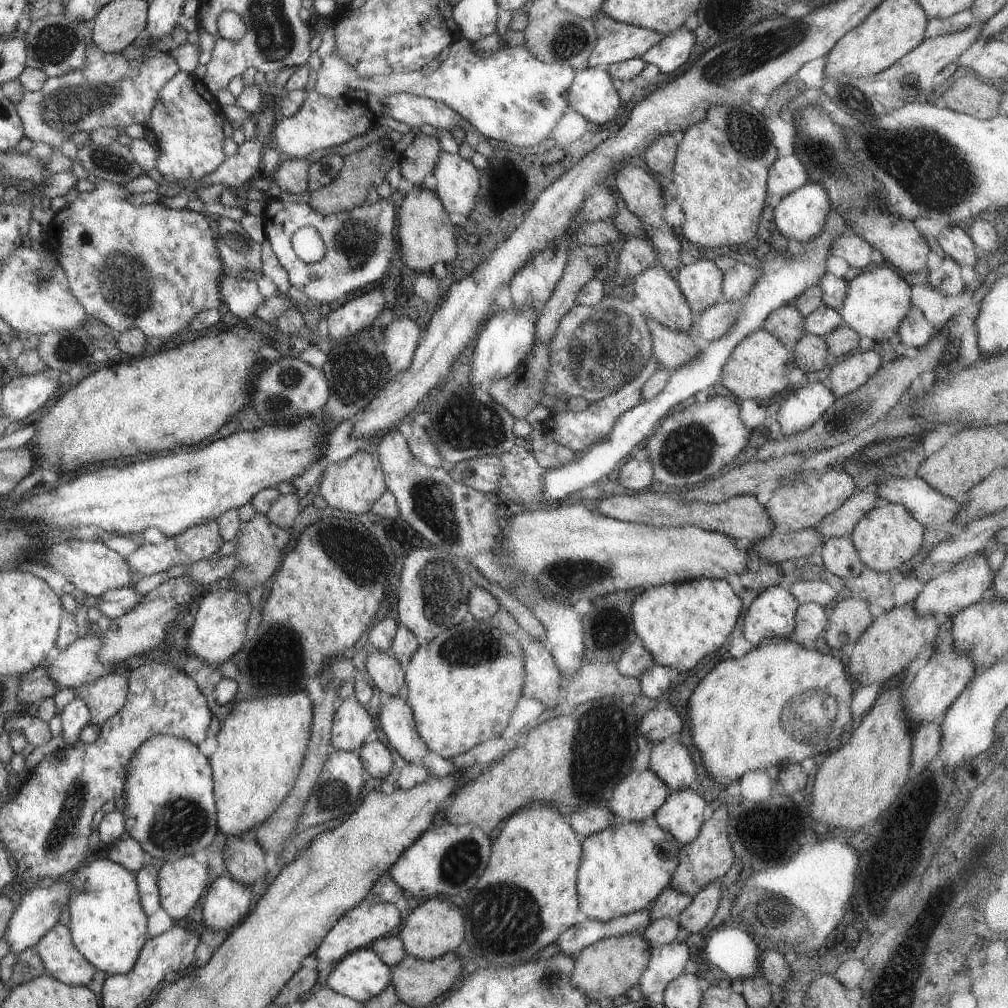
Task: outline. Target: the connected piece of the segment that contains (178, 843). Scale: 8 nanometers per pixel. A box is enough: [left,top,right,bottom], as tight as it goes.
[96,735,218,860]

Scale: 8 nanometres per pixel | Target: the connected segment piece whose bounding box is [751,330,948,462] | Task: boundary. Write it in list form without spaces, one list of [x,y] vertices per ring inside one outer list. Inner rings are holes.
[[[939,330],[935,332],[930,340],[923,346],[914,350],[912,356],[903,356],[895,358],[882,366],[865,383],[855,388],[851,393],[837,398],[824,412],[805,430],[795,432],[795,434],[779,435],[773,440],[763,442],[751,457],[752,460],[771,460],[771,458],[781,458],[789,454],[805,454],[805,452],[820,452],[830,447],[848,442],[859,432],[866,430],[875,424],[879,418],[897,404],[901,396],[909,389],[915,376],[921,372],[932,372],[938,365],[945,346],[947,346],[947,332]]]

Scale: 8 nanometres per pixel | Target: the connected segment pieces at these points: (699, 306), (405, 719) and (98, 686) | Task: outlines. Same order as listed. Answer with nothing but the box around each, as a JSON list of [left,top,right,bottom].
[[674,258,722,315],[377,693,427,767],[73,672,127,726]]

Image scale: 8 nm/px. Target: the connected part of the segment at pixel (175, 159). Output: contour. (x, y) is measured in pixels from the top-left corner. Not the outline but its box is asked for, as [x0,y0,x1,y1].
[143,71,225,185]

